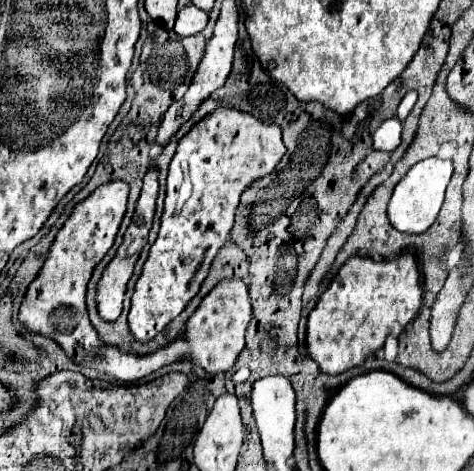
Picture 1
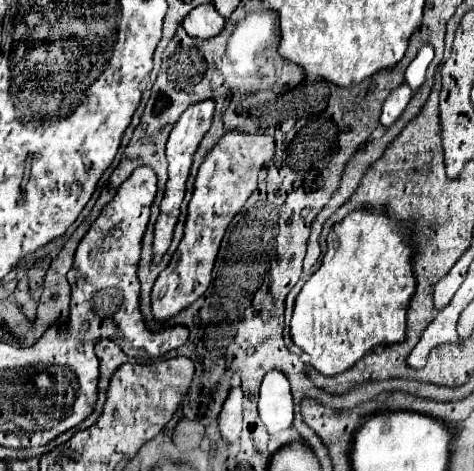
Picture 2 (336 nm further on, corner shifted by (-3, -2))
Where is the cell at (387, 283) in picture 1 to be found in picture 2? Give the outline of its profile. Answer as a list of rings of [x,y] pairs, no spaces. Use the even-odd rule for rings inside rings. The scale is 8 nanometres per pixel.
[[[356,211],[356,213],[350,213],[344,221],[340,221],[328,235],[328,251],[322,259],[322,265],[320,269],[306,281],[306,285],[302,287],[300,295],[296,297],[296,303],[294,303],[294,313],[292,313],[292,323],[290,323],[290,335],[292,335],[292,341],[308,355],[310,359],[310,365],[320,371],[322,375],[338,375],[346,369],[350,369],[358,359],[362,359],[370,349],[374,349],[376,345],[394,345],[394,343],[400,343],[404,341],[404,331],[406,331],[406,311],[408,311],[408,305],[410,305],[410,297],[416,289],[416,279],[414,279],[414,273],[412,273],[412,249],[406,245],[406,239],[404,239],[404,223],[400,227],[400,223],[388,215],[374,215],[374,213],[366,213],[366,211]]]

